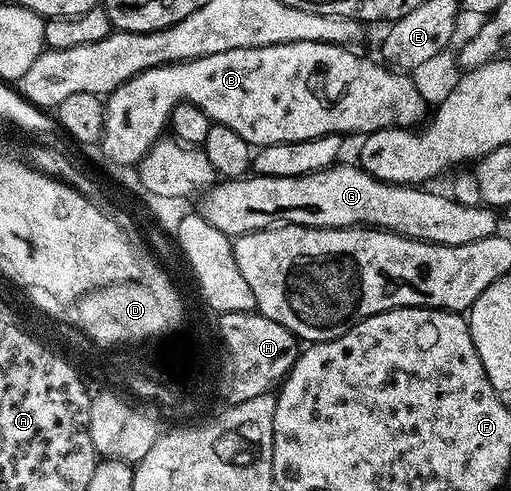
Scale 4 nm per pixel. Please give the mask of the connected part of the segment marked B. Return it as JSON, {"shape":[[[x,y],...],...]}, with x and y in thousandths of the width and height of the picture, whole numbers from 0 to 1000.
{"shape":[[[577,86],[575,90],[528,90],[513,98],[458,98],[454,104],[427,106],[423,112],[403,112],[399,118],[372,120],[364,126],[341,126],[335,132],[294,138],[274,153],[247,163],[229,179],[209,193],[204,210],[204,273],[196,279],[194,303],[204,303],[204,314],[215,328],[223,330],[229,340],[264,340],[297,303],[305,289],[311,289],[317,275],[331,263],[335,230],[352,208],[370,208],[384,214],[395,228],[413,242],[421,255],[458,261],[474,285],[481,285],[497,301],[521,299],[524,295],[552,293],[568,287],[599,287],[609,281],[634,279],[640,273],[663,273],[681,277],[681,273],[705,273],[718,277],[740,269],[742,265],[795,265],[814,261],[832,246],[834,210],[820,173],[814,175],[804,167],[796,149],[785,147],[773,138],[761,138],[742,124],[726,126],[720,118],[710,118],[705,110],[695,110],[695,100],[681,94],[656,94],[636,86]]]}

